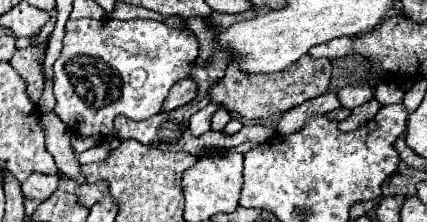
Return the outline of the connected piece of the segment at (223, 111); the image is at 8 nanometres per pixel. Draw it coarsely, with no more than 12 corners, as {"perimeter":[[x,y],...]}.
{"perimeter":[[219,106],[213,114],[211,128],[223,130],[231,120],[227,108]]}

